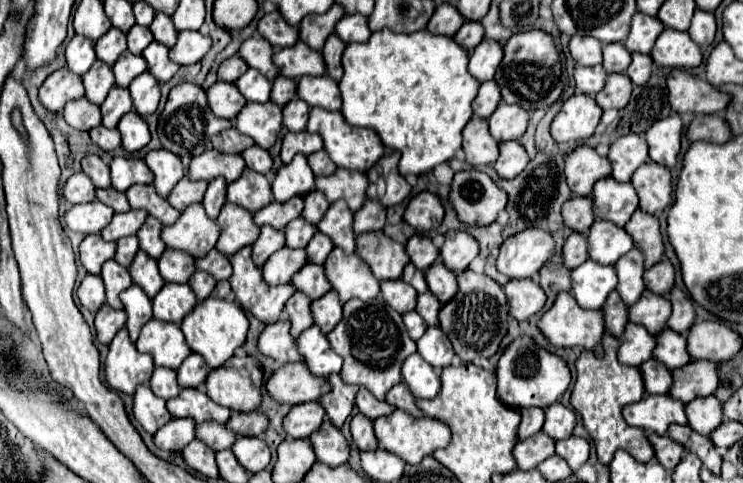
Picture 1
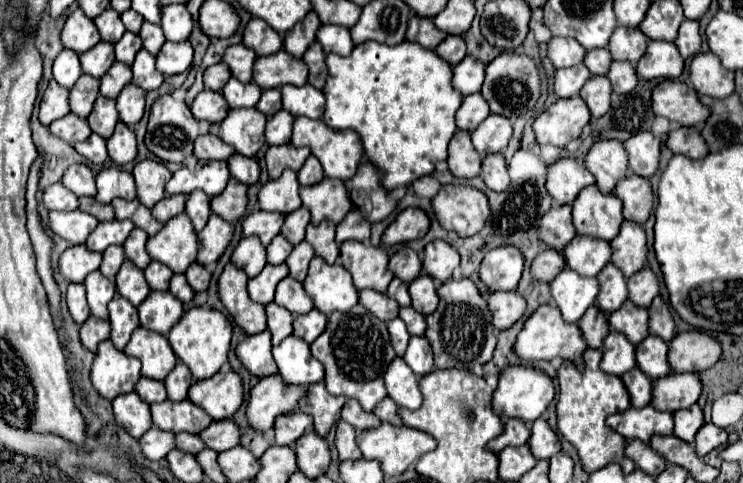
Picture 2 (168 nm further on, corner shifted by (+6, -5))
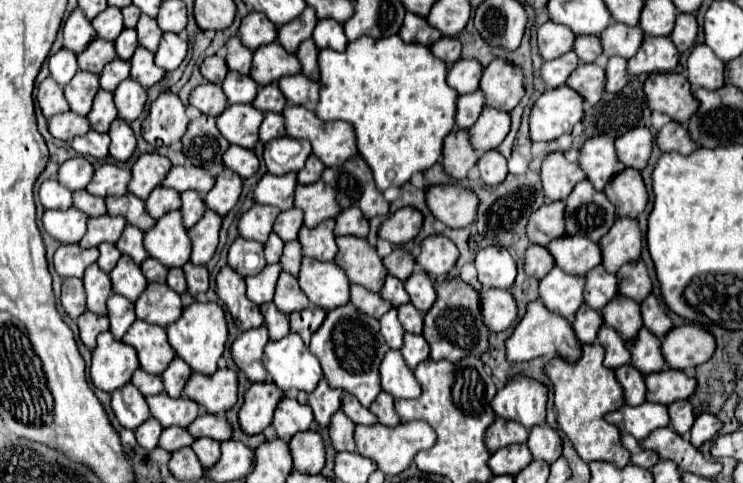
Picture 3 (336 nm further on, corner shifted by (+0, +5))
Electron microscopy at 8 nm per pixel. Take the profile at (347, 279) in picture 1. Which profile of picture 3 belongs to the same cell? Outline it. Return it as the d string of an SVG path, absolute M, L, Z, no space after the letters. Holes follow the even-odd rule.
M302 258L298 284L310 304L324 310L334 310L350 300L350 282L334 262Z

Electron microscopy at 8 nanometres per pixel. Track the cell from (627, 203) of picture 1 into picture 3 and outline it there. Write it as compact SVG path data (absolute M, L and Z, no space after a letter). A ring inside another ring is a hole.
M582 180L574 186L570 196L566 198L564 210L564 226L568 236L586 236L592 242L598 242L614 224L616 210L606 200L606 196L588 180Z

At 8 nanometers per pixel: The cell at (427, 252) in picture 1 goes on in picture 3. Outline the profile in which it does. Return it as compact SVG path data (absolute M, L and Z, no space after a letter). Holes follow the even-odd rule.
M396 248L388 258L382 260L384 268L388 270L390 276L396 276L398 280L406 280L412 272L414 272L414 266L416 266L416 260L410 252L402 250L402 248Z

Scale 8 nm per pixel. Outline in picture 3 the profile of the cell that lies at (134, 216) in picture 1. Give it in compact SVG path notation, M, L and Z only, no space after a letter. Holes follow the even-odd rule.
M98 216L98 218L90 218L88 220L88 230L84 234L84 238L78 242L84 248L92 248L98 246L102 242L116 242L122 232L126 228L126 220L122 216Z

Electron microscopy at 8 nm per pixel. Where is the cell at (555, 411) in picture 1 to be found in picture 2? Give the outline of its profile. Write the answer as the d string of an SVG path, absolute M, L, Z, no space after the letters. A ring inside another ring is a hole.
M538 418L534 424L532 424L532 436L528 440L530 444L530 450L532 454L538 458L538 460L548 460L550 456L554 456L558 450L560 450L560 440L558 440L558 434L550 428L550 424L542 418Z

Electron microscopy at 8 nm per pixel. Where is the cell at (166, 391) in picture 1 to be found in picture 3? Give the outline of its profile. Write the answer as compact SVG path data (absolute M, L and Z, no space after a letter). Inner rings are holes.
M136 370L134 372L134 378L130 380L144 396L152 396L152 394L158 394L162 392L162 380L160 376L154 376L154 374L148 374L144 370Z

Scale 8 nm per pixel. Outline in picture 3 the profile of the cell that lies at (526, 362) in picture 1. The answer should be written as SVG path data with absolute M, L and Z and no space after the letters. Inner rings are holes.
M516 376L496 392L492 410L496 416L516 420L526 426L526 430L532 430L546 422L546 400L548 390L544 384L526 376Z

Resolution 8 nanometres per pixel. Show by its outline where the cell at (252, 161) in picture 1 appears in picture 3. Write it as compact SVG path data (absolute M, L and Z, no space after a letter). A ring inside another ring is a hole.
M230 146L224 154L224 166L240 174L242 178L250 178L258 172L258 158L252 150L242 146Z

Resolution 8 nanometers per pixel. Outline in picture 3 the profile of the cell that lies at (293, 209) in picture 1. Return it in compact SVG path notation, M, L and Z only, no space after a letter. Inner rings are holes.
M254 204L250 210L246 210L238 220L238 234L246 240L256 240L260 244L266 242L266 238L272 232L274 218L280 214L274 206L262 206Z

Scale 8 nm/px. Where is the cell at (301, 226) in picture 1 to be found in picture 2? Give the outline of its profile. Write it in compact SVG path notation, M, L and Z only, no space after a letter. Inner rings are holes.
M276 236L272 242L270 242L270 246L266 248L266 252L268 252L268 262L270 264L282 264L282 262L286 262L286 258L288 258L288 254L292 252L292 244L288 244L288 240L284 240L284 236Z

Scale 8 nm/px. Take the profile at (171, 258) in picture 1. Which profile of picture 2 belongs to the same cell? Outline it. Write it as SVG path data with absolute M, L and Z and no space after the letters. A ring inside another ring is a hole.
M154 260L148 264L144 274L146 274L146 280L152 290L168 290L168 280L172 278L174 272L166 264L160 264Z

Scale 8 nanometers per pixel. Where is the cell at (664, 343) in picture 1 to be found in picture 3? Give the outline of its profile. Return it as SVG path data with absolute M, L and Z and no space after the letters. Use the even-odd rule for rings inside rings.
M640 328L636 340L628 344L628 350L632 354L630 364L640 370L644 376L658 372L664 368L664 358L660 352L660 340L654 338L646 328Z

